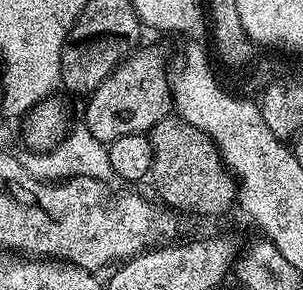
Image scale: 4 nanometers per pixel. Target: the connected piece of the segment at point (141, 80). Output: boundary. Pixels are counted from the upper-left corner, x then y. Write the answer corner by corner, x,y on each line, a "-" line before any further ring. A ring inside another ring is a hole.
137,48
124,57
87,101
82,124
94,139
110,143
114,139
122,139
122,135
147,134
174,109
169,66
154,50

